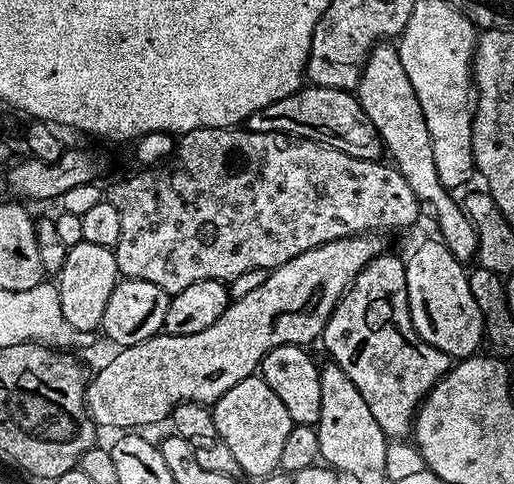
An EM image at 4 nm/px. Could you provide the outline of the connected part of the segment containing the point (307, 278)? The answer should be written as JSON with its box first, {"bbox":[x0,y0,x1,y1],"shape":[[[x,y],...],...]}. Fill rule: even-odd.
{"bbox":[86,232,387,432],"shape":[[[378,232],[357,234],[320,244],[308,252],[300,252],[300,256],[269,271],[260,288],[252,288],[248,296],[233,299],[224,316],[220,316],[220,320],[216,320],[216,324],[209,328],[192,332],[192,336],[176,336],[165,332],[153,334],[140,344],[121,347],[117,351],[118,355],[111,362],[104,363],[98,375],[95,378],[93,375],[86,383],[86,410],[95,427],[107,426],[110,430],[118,430],[114,432],[130,432],[142,428],[138,426],[165,423],[181,402],[213,404],[221,394],[228,392],[228,388],[236,388],[240,380],[255,377],[264,356],[272,352],[272,348],[306,346],[313,338],[314,341],[321,339],[322,330],[342,298],[342,293],[373,258],[387,249],[382,238],[385,237]]]}

